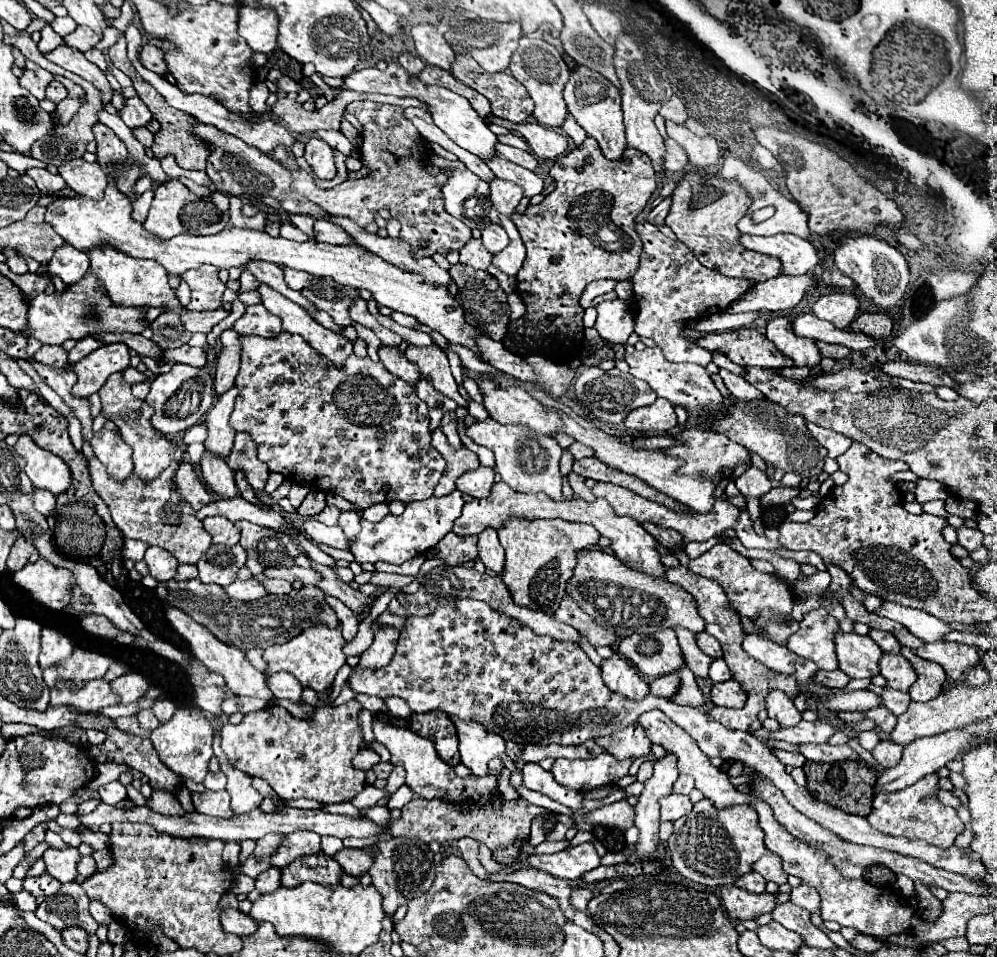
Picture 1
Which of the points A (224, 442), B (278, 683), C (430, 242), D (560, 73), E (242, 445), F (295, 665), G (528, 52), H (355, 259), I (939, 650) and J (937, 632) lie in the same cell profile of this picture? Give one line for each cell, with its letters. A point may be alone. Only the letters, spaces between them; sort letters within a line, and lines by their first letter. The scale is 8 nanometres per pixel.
A
B
C
D G
E
F
H
I
J

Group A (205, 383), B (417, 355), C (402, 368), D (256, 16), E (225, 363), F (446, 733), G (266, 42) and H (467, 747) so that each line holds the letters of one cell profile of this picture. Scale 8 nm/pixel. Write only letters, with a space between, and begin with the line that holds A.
A
B
C
D G
E
F
H

